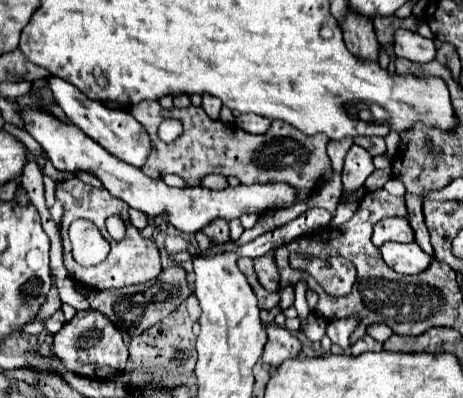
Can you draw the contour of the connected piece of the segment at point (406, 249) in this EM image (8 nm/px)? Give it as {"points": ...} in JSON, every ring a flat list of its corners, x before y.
{"points":[[387,243,381,245,383,261,401,275,417,275,427,269,431,257,417,243]]}

